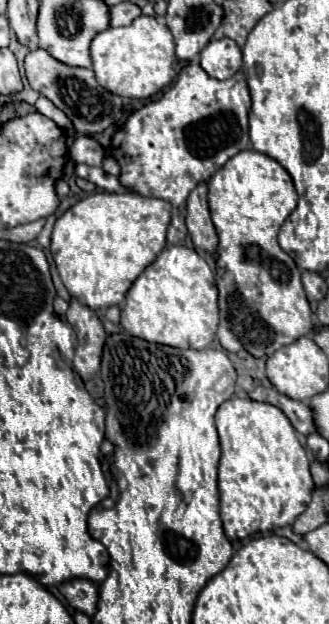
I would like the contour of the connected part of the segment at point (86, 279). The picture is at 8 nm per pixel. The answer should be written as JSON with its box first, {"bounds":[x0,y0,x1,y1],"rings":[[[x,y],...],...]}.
{"bounds":[51,192,169,310],"rings":[[[95,192],[79,200],[61,218],[57,218],[51,236],[51,256],[71,298],[91,310],[123,306],[125,294],[135,278],[165,248],[169,222],[169,202],[145,198],[137,192]]]}

